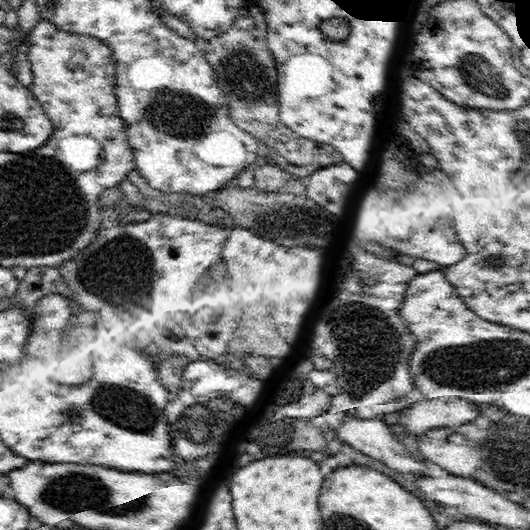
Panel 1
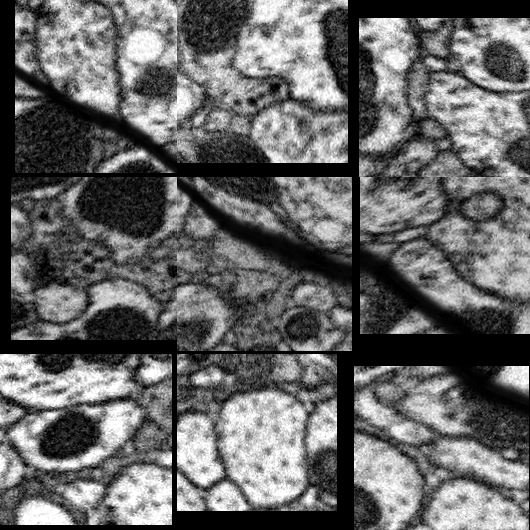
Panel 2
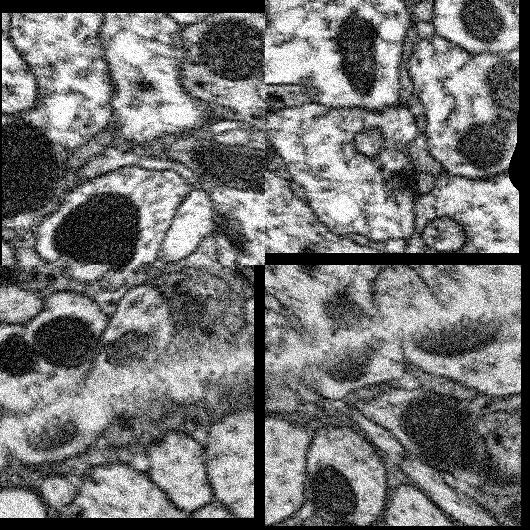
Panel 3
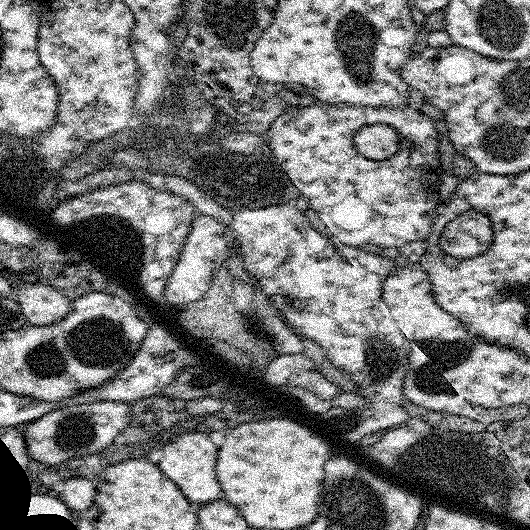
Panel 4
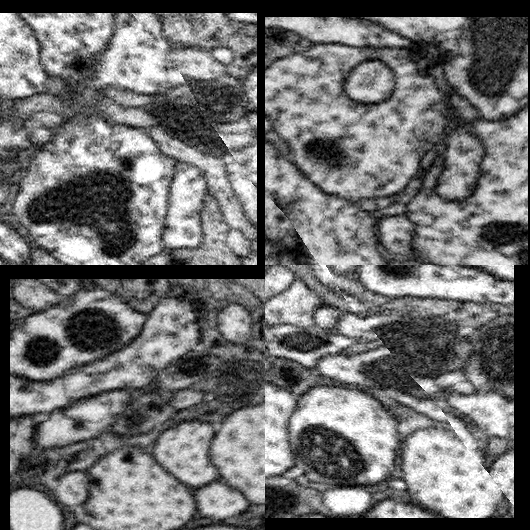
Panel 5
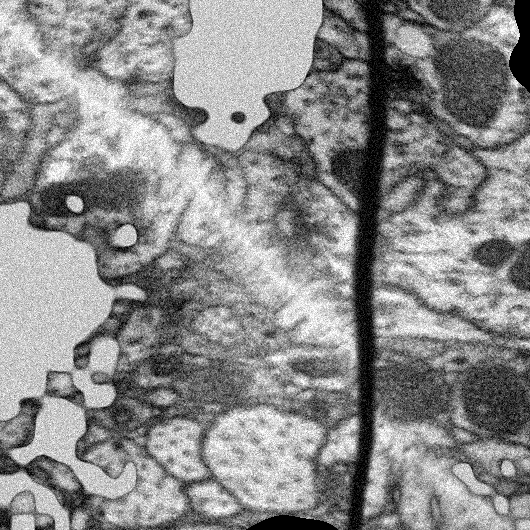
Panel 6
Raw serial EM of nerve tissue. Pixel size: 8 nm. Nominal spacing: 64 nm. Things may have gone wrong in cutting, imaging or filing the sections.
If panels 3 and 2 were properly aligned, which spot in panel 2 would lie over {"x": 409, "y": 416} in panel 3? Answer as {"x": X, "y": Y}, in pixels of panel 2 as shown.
{"x": 447, "y": 401}

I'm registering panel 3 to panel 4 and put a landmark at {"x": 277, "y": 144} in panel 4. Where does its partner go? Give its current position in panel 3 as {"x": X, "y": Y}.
{"x": 276, "y": 137}

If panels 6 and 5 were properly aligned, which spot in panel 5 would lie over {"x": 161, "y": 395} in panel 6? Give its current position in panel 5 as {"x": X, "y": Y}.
{"x": 179, "y": 396}

